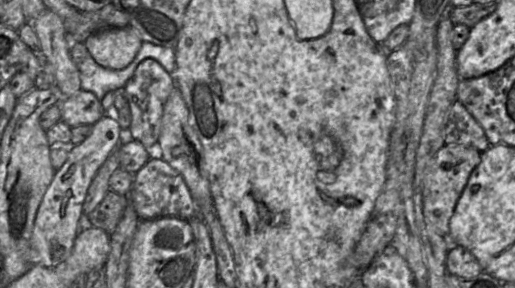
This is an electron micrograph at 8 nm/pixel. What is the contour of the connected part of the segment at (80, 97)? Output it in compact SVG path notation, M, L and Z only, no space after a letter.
M85 90L63 99L59 104L62 120L70 127L94 125L106 114L96 95Z

